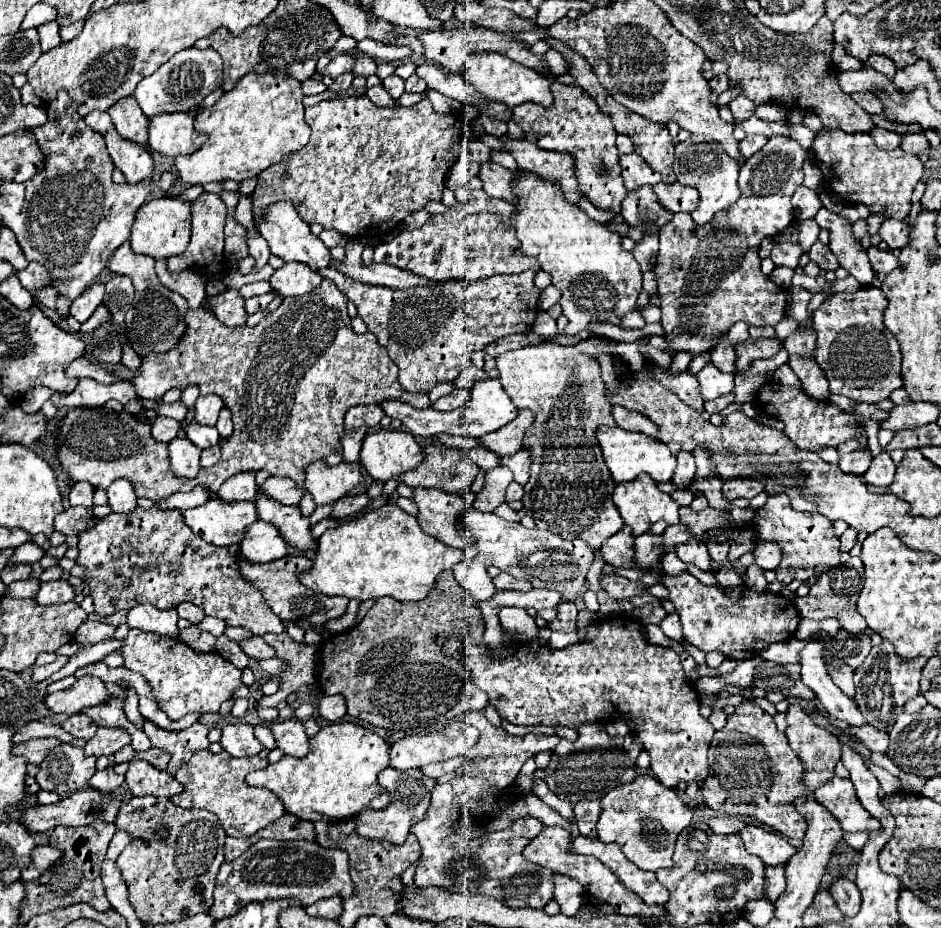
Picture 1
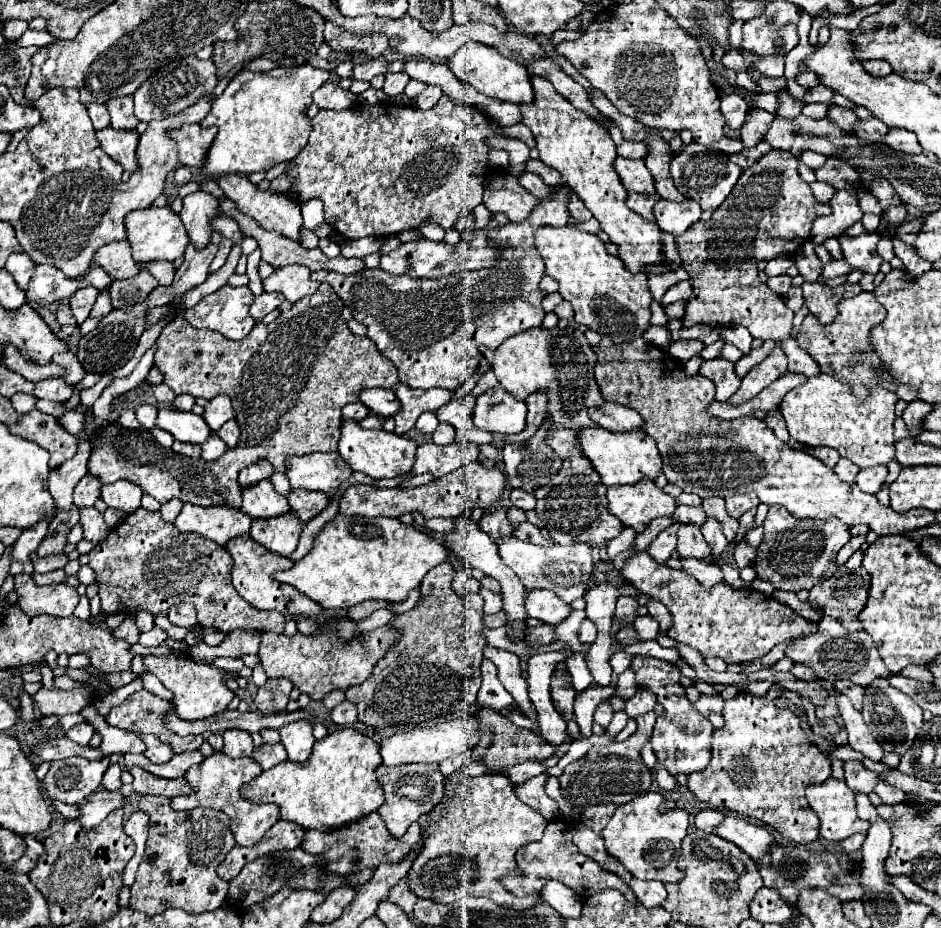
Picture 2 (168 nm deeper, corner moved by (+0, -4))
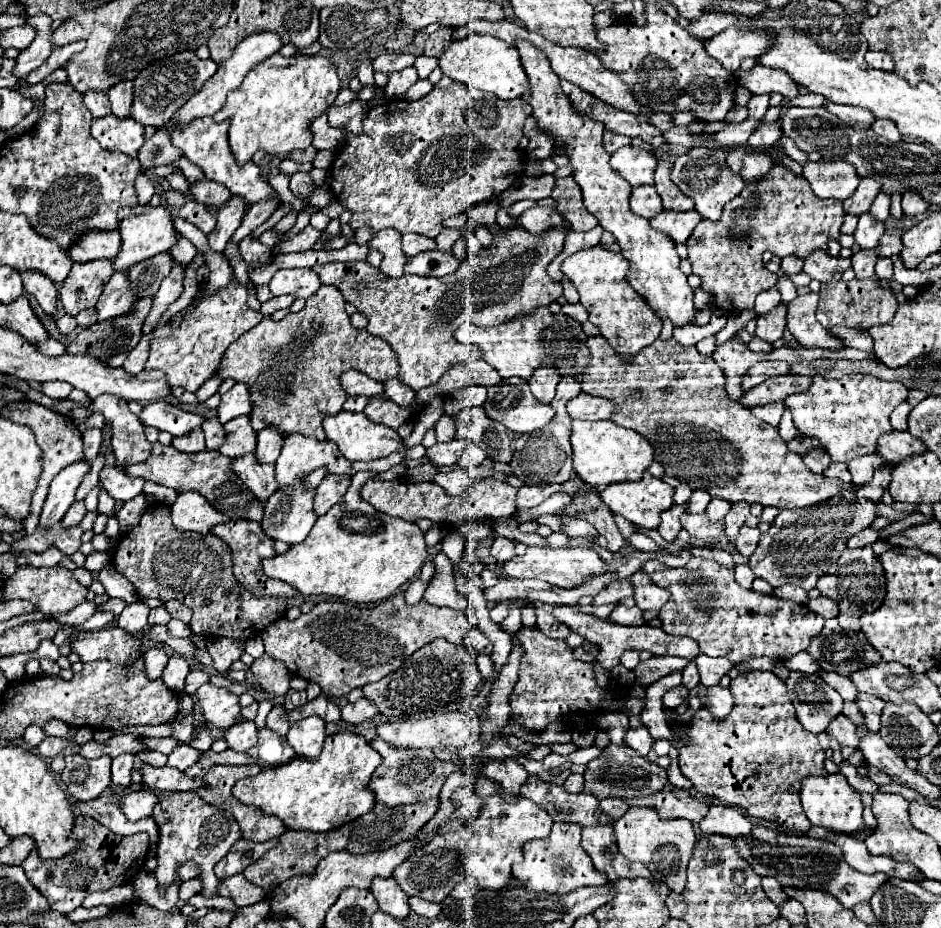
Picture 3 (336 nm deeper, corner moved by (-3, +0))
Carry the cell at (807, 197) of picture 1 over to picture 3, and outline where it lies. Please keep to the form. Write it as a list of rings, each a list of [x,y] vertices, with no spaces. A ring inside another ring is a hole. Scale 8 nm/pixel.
[[[808,161],[802,165],[802,177],[810,183],[812,191],[818,197],[840,201],[850,197],[860,183],[860,177],[854,173],[854,167],[850,167],[850,163],[838,161]]]

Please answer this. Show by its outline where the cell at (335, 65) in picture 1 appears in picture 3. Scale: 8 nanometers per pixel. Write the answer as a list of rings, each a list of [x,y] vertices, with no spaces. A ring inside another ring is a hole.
[[[280,53],[268,57],[264,63],[260,63],[258,67],[254,67],[254,71],[250,71],[244,79],[244,83],[234,89],[228,95],[226,105],[214,115],[214,119],[230,119],[230,147],[232,153],[236,157],[238,163],[248,163],[252,159],[252,155],[258,149],[264,149],[268,155],[288,155],[290,151],[296,149],[306,149],[312,143],[312,119],[320,117],[322,113],[326,113],[326,109],[334,103],[336,95],[340,91],[340,79],[338,73],[334,69],[334,65],[320,57],[320,55],[312,55],[312,57],[282,57]]]

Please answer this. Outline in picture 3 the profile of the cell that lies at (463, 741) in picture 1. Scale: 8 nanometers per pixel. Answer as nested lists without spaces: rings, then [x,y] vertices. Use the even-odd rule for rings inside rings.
[[[450,711],[450,713],[436,713],[428,719],[418,721],[396,721],[396,723],[380,723],[376,727],[376,733],[388,741],[394,747],[454,747],[460,749],[464,745],[476,743],[480,739],[480,721],[476,717],[468,717],[462,711]]]

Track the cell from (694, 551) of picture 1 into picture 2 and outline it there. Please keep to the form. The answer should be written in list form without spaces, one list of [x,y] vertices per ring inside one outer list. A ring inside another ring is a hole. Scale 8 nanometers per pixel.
[[[681,525],[679,527],[679,543],[677,543],[677,551],[679,557],[695,557],[695,559],[709,559],[711,549],[707,545],[707,541],[701,535],[699,527],[693,525]]]

